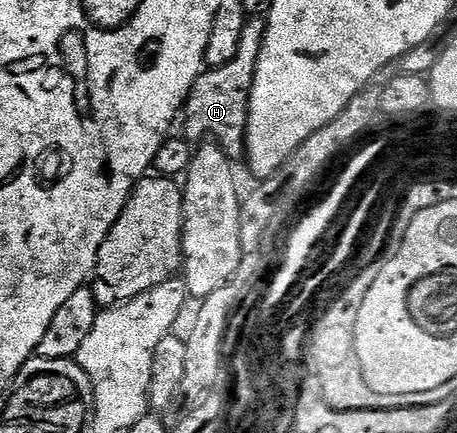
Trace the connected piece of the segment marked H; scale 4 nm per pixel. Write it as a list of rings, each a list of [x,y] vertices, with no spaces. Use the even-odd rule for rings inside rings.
[[[251,16],[244,27],[244,35],[240,35],[240,51],[236,51],[235,57],[228,63],[224,63],[222,67],[207,68],[196,79],[184,106],[187,133],[185,136],[191,142],[198,143],[203,139],[213,139],[222,146],[222,150],[230,158],[238,159],[243,156],[246,148],[246,124],[252,79],[256,75],[256,59],[260,55],[265,34],[265,16]]]

